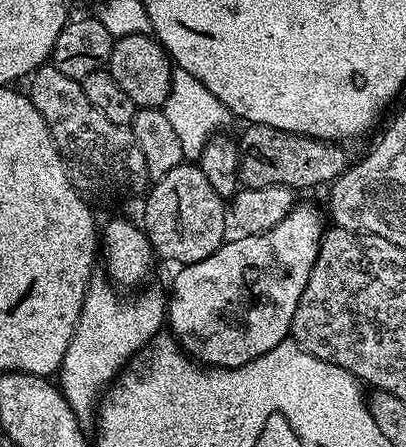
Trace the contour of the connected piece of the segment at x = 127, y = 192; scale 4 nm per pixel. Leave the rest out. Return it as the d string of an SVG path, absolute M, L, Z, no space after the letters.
M52 66L37 68L28 83L30 101L36 110L40 110L56 150L66 163L66 173L87 201L141 197L147 191L150 180L148 166L144 166L144 153L129 126L112 122L100 114L100 110L88 102L81 83L60 74L60 70Z

